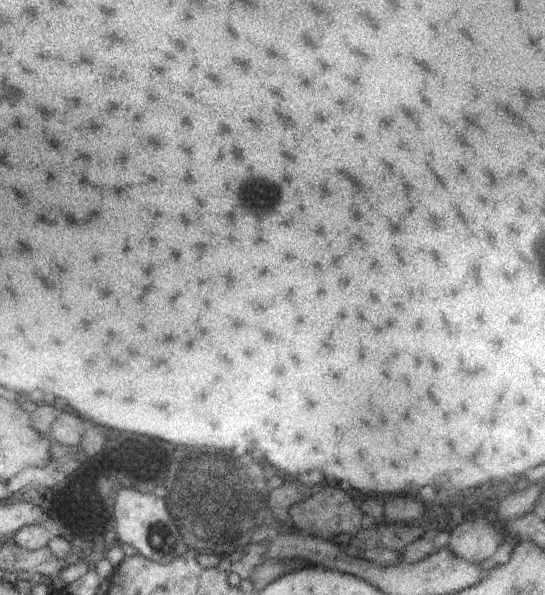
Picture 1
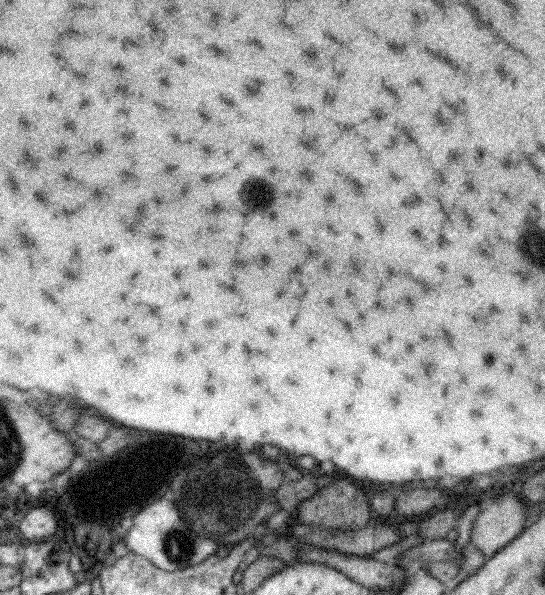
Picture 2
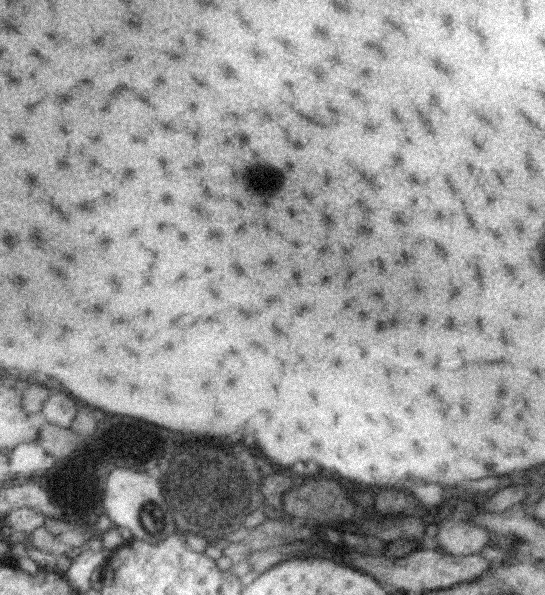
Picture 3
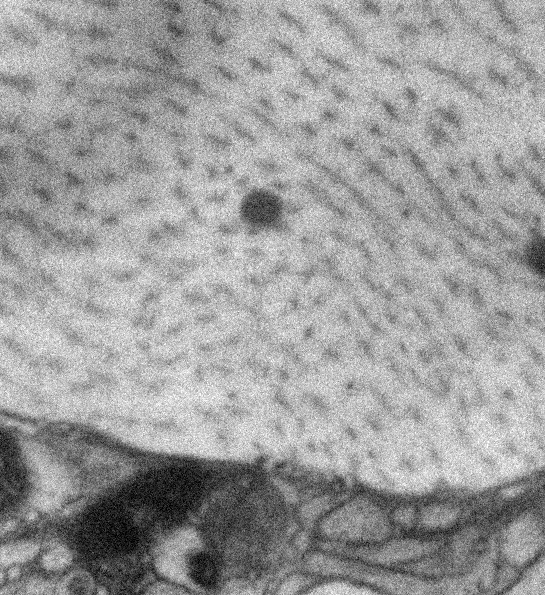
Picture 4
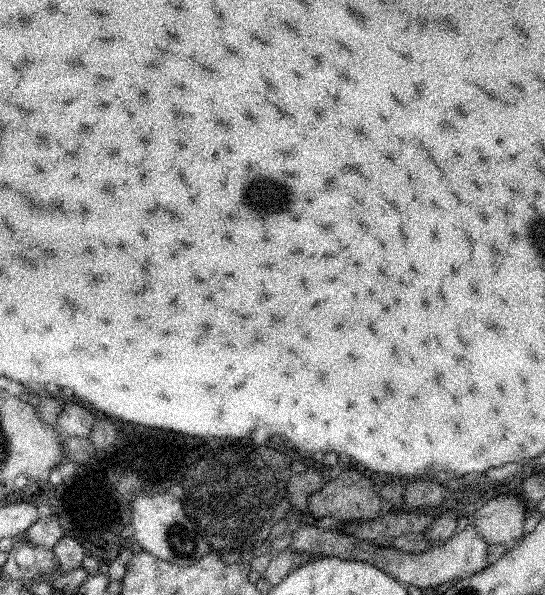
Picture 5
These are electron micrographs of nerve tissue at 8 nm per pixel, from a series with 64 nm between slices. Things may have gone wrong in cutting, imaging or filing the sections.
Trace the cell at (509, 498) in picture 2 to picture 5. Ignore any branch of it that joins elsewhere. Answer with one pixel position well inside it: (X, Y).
(502, 520)

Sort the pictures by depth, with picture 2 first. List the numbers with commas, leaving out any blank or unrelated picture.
2, 4, 5, 1, 3

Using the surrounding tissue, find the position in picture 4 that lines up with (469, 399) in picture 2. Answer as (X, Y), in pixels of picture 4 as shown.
(485, 401)

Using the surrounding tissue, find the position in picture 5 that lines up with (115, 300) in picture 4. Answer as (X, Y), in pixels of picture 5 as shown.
(104, 267)

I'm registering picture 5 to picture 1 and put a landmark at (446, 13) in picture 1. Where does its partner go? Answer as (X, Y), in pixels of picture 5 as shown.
(440, 14)

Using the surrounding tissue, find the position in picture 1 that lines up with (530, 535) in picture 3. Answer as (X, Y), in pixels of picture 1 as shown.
(535, 542)

